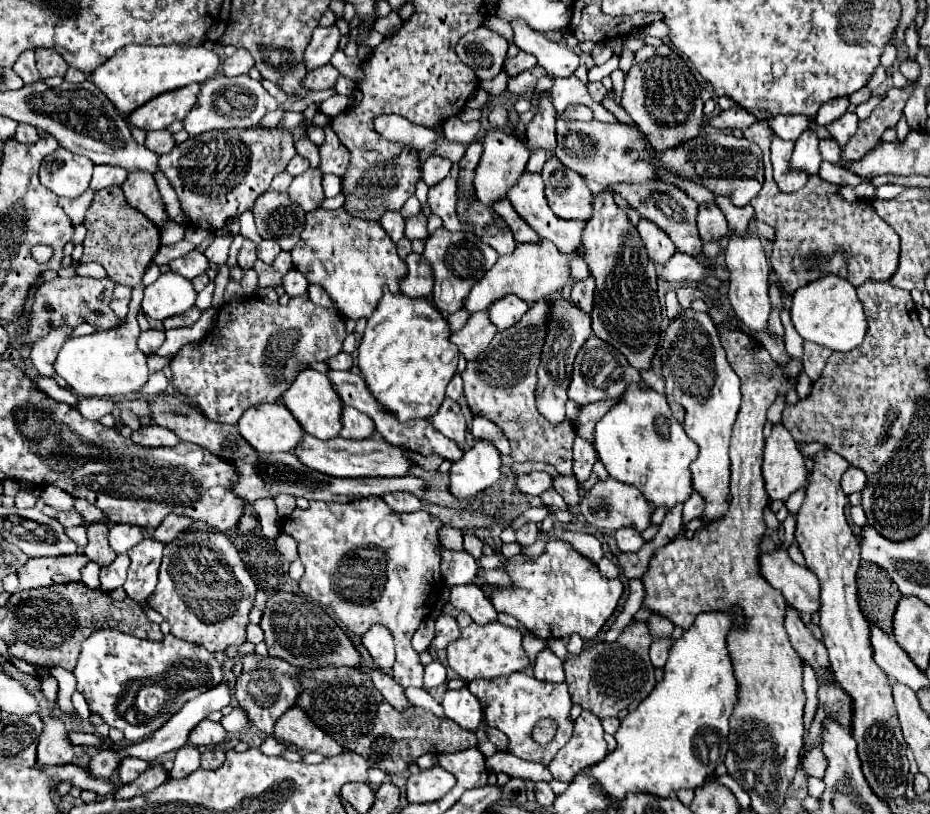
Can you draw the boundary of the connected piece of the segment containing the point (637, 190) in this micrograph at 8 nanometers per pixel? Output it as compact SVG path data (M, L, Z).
M665 182L641 184L641 186L615 184L611 190L619 192L641 214L641 218L647 218L647 220L655 222L659 228L663 228L679 252L685 252L685 254L695 256L695 258L703 258L703 250L701 250L703 240L697 232L697 208L699 208L699 204L693 198L689 198L683 190L679 190L677 186L671 186L671 184L665 184Z

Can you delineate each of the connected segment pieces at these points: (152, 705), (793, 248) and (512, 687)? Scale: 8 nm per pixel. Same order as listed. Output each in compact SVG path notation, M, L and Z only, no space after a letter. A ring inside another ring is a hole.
M97 630L83 642L81 650L95 650L95 682L91 670L83 674L83 670L77 666L77 690L87 698L91 712L101 714L109 726L121 730L131 742L149 738L155 730L159 730L173 714L181 710L181 698L191 700L223 680L223 670L213 654L209 654L205 648L199 648L197 644L179 640L171 634L167 634L161 642L155 642L135 638L119 630ZM133 680L145 684L131 702L131 706L139 714L137 722L129 724L125 720L127 684Z
M755 122L743 134L747 140L755 142L765 156L763 188L750 204L758 220L775 228L771 266L787 294L827 274L843 276L855 286L867 280L885 282L893 276L899 258L899 236L877 216L869 200L859 198L857 202L849 202L839 194L839 186L821 176L809 176L809 182L797 192L781 192L773 179L769 160L769 138L773 134L769 124Z
M515 672L513 676L473 680L473 684L469 684L467 688L477 694L477 698L485 704L487 722L493 722L491 726L499 728L509 738L508 752L521 760L533 760L541 762L543 766L549 766L557 750L565 746L573 734L573 720L569 718L573 702L565 684L539 682L537 678L525 672ZM545 718L551 718L557 724L557 734L549 744L539 744L533 740L533 728L539 720Z

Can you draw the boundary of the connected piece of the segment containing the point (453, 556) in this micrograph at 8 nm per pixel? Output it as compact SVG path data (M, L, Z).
M441 548L441 574L447 584L473 584L479 572L475 558L467 552L451 552Z

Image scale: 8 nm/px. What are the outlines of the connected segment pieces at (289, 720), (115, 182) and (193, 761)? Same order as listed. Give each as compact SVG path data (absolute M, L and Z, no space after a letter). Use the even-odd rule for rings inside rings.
M297 706L289 708L289 712L277 720L273 726L273 736L285 744L299 746L307 752L319 752L323 756L337 756L343 752L343 748L329 734L321 732L317 724L305 716L305 710Z
M101 164L101 166L95 166L91 188L93 190L103 190L107 186L121 186L125 182L125 178L127 178L127 172L123 168Z
M183 746L181 750L177 750L175 754L175 762L173 768L169 772L171 778L185 778L191 772L195 772L199 768L199 750L195 746Z

